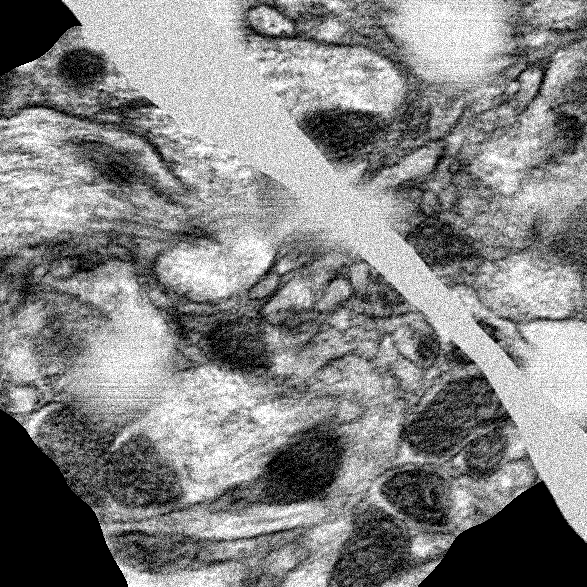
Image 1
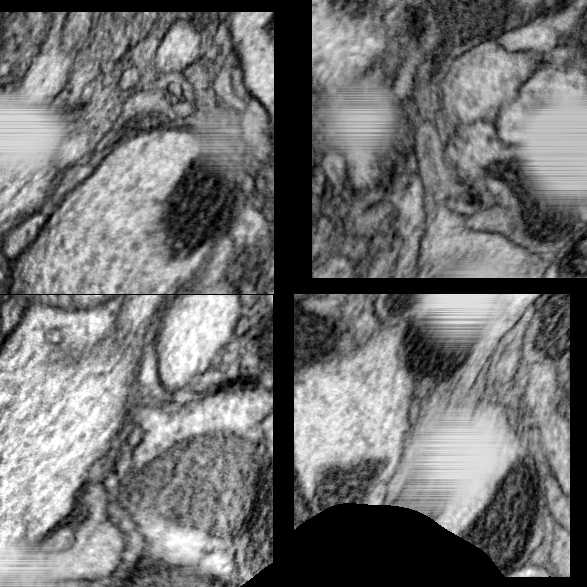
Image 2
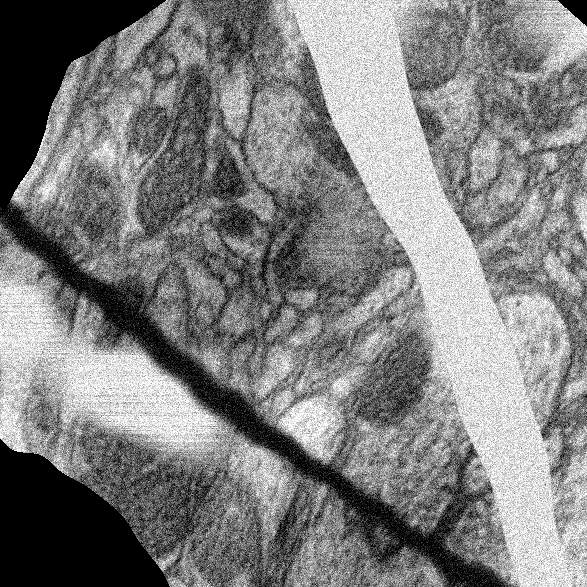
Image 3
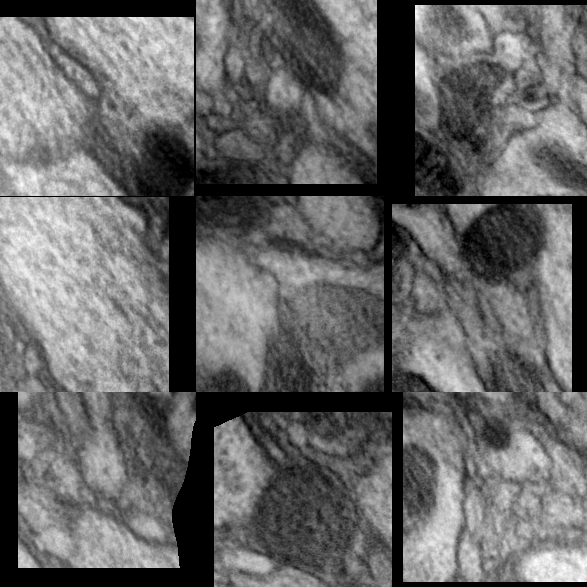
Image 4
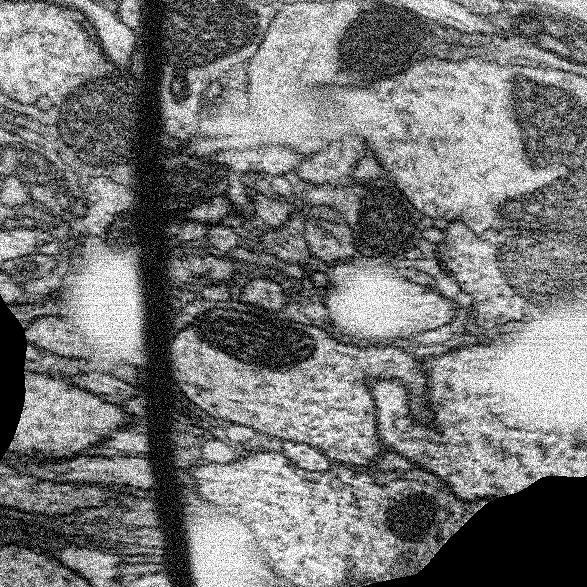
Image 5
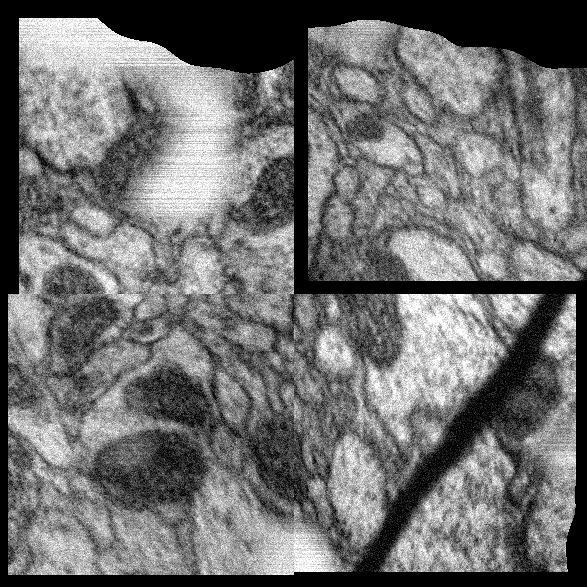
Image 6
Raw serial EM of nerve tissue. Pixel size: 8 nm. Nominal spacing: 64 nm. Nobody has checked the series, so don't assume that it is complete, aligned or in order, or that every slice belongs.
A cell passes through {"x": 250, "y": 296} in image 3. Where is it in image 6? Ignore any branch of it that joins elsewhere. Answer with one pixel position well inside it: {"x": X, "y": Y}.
{"x": 228, "y": 447}

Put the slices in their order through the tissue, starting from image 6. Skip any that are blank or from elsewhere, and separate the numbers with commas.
6, 4, 2, 5, 1, 3

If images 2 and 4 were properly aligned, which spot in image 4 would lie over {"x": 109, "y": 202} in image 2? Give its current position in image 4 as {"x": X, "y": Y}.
{"x": 4, "y": 52}

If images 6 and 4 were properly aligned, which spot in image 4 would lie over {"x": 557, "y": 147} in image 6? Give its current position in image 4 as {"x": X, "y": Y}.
{"x": 101, "y": 420}

